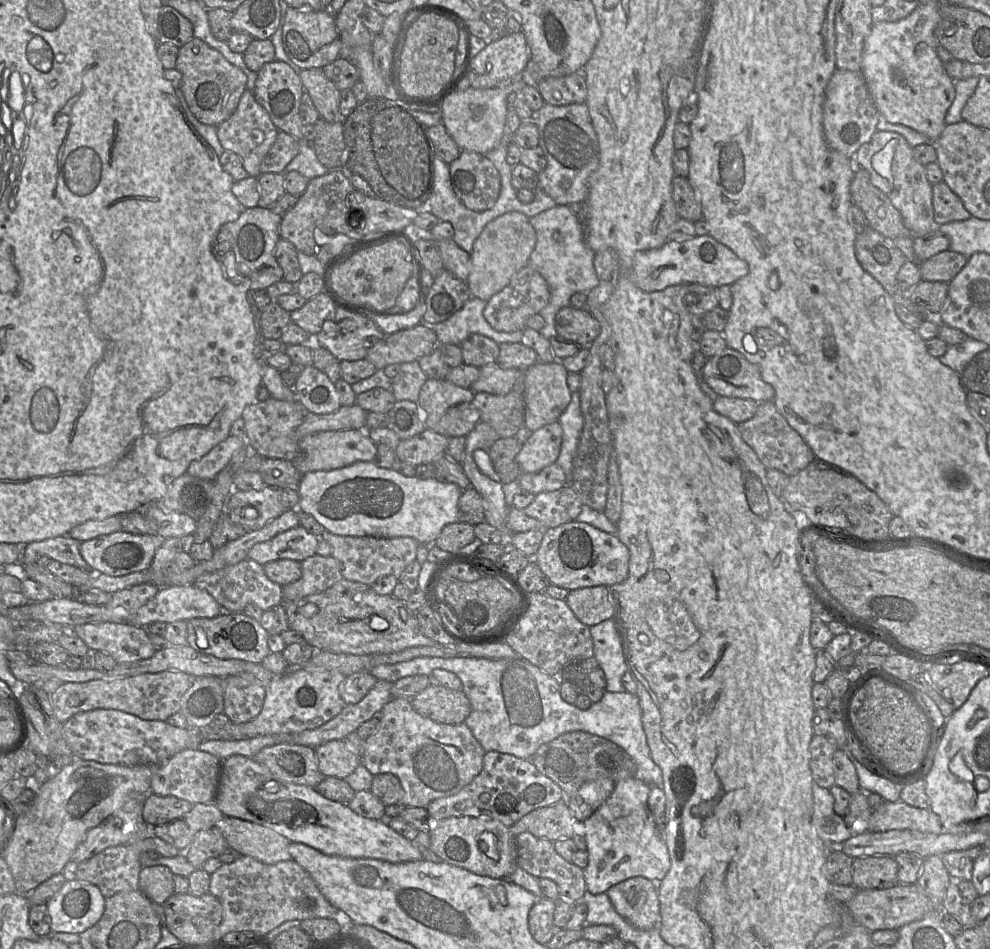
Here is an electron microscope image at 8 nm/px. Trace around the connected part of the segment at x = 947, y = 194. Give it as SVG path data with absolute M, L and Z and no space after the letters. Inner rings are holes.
M943 180L932 185L932 204L934 221L937 224L967 220L971 217L958 195Z

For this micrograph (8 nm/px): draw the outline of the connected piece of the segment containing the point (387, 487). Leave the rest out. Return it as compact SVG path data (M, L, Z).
M357 461L348 466L302 474L297 510L312 515L326 532L341 536L372 536L376 538L410 537L420 546L435 544L447 524L459 521L458 500L463 490L453 483L443 483L436 478L407 477L394 469L377 466L374 461Z

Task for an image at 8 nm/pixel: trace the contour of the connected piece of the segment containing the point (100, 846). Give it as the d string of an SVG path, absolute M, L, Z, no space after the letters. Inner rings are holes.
M111 816L98 826L90 829L85 839L78 845L71 861L81 862L109 847L126 844L126 835L121 831L122 821Z

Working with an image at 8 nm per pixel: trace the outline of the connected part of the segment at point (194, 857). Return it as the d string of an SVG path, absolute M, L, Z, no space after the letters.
M214 826L212 828L196 832L189 847L185 852L181 853L185 854L186 859L195 867L195 869L202 869L202 865L207 859L218 858L227 847L227 842L222 833Z

